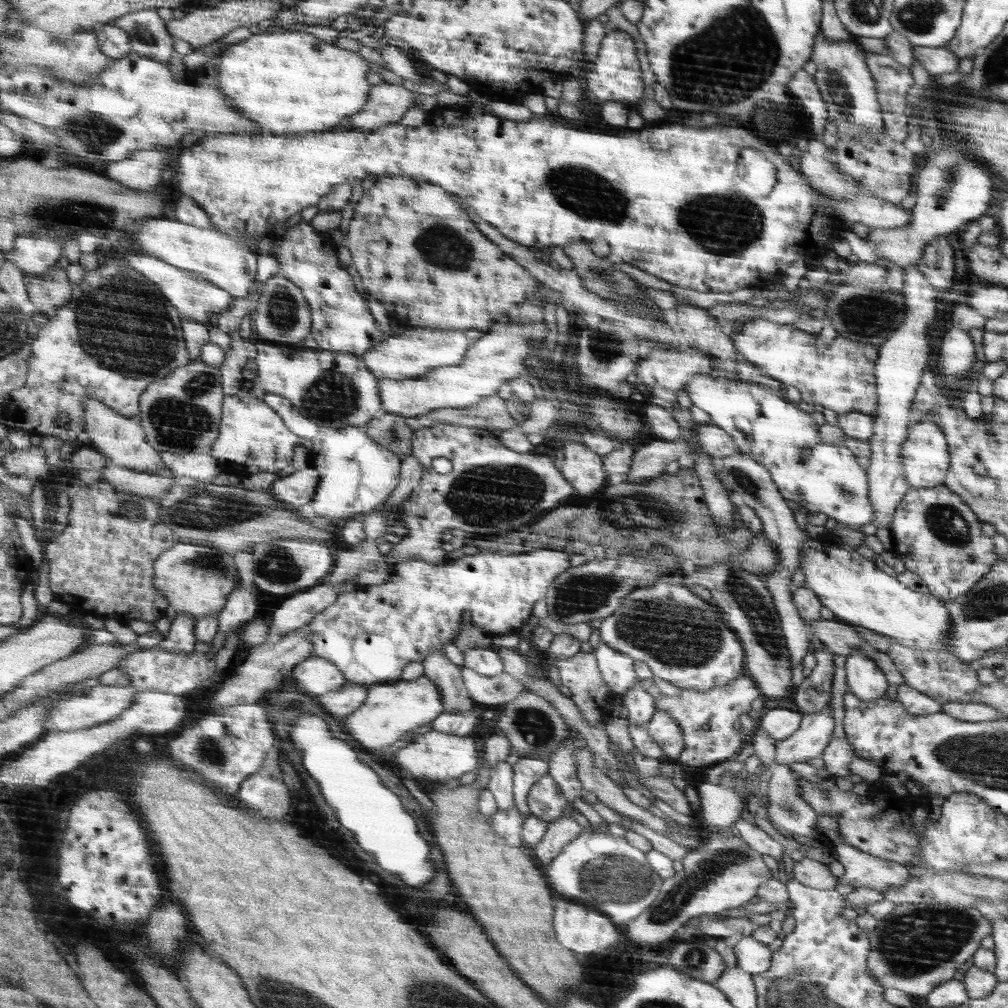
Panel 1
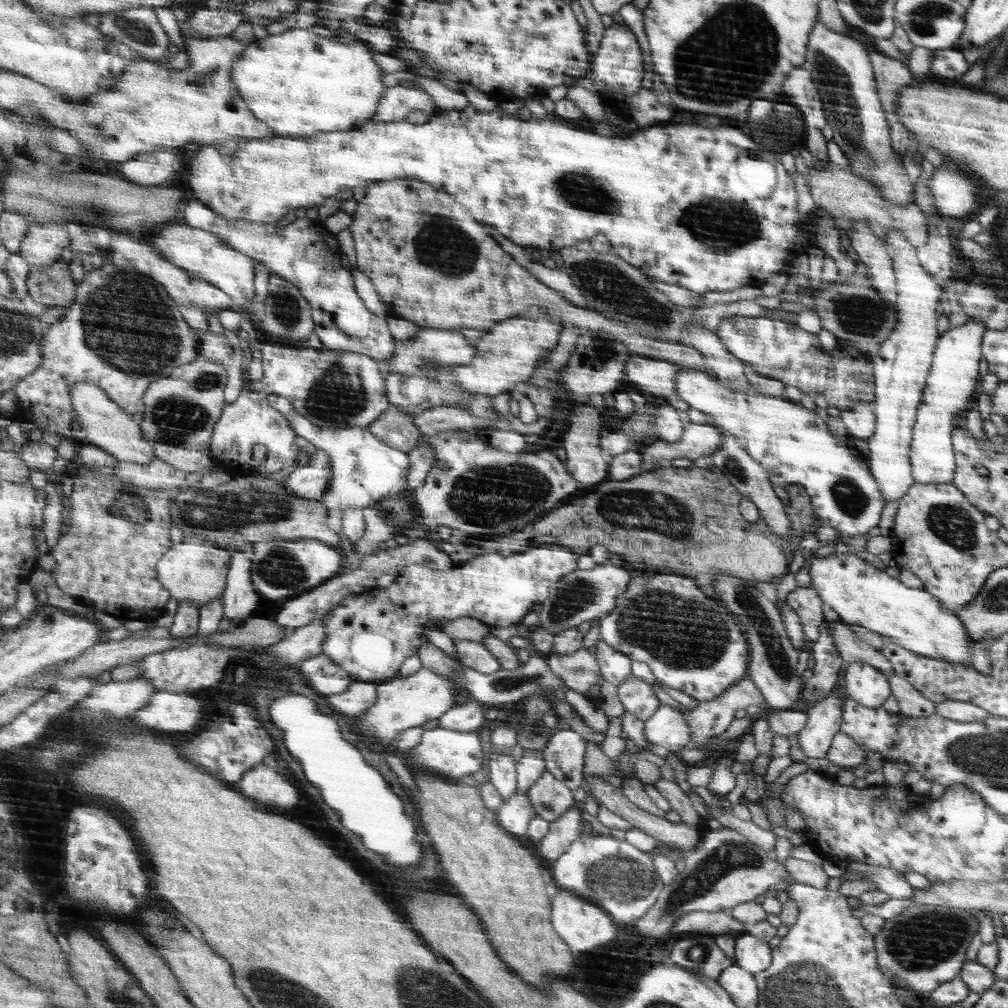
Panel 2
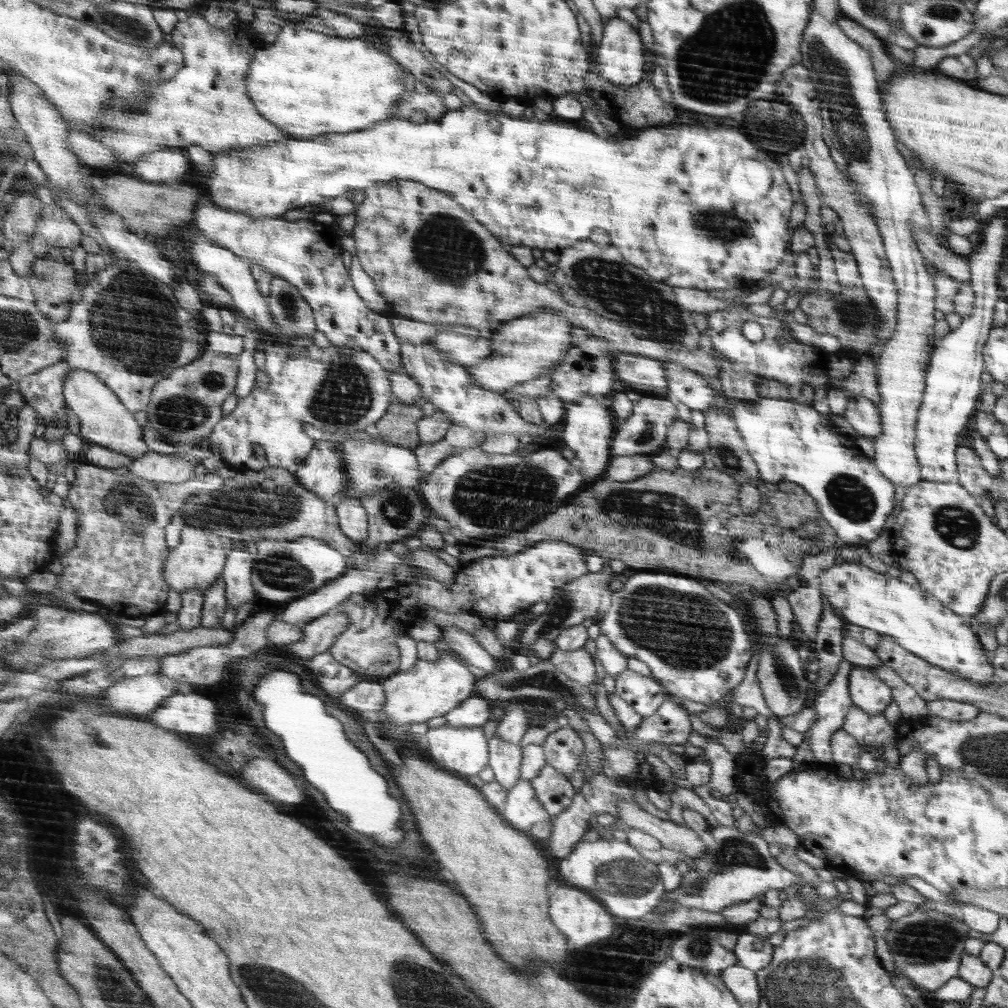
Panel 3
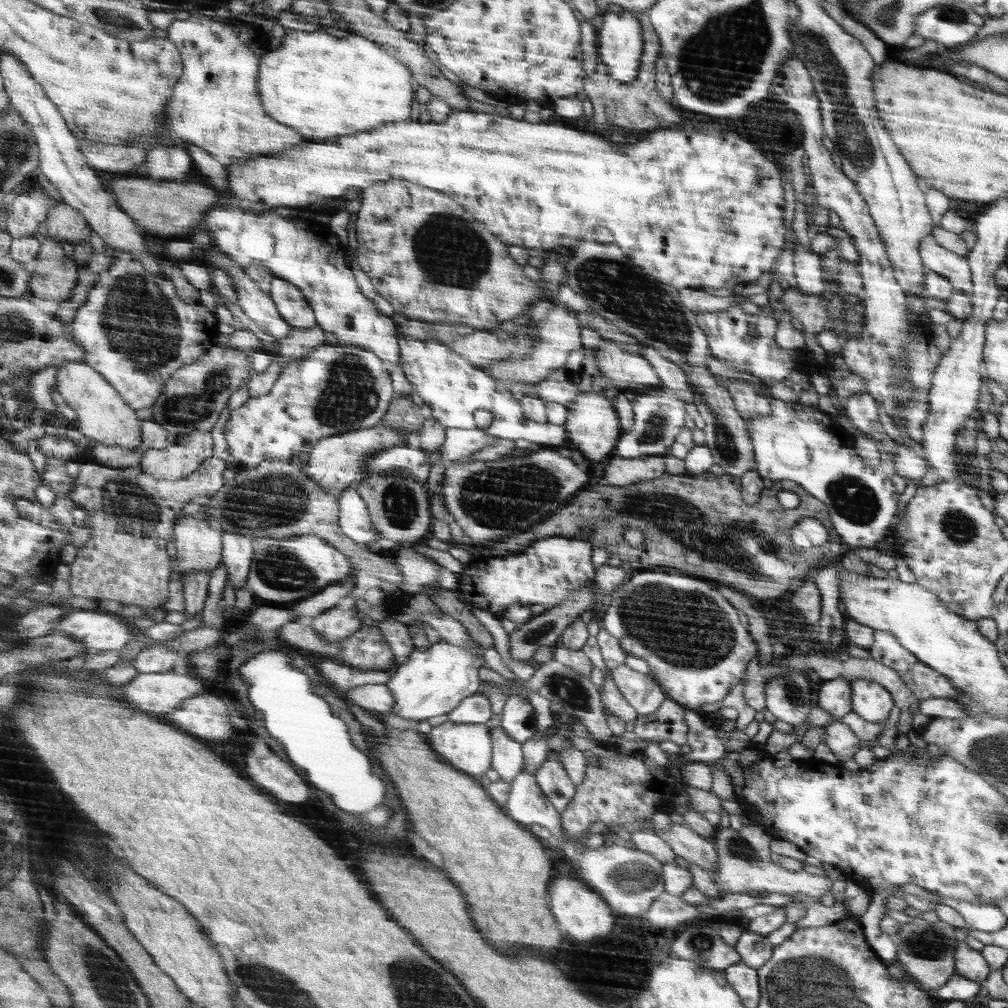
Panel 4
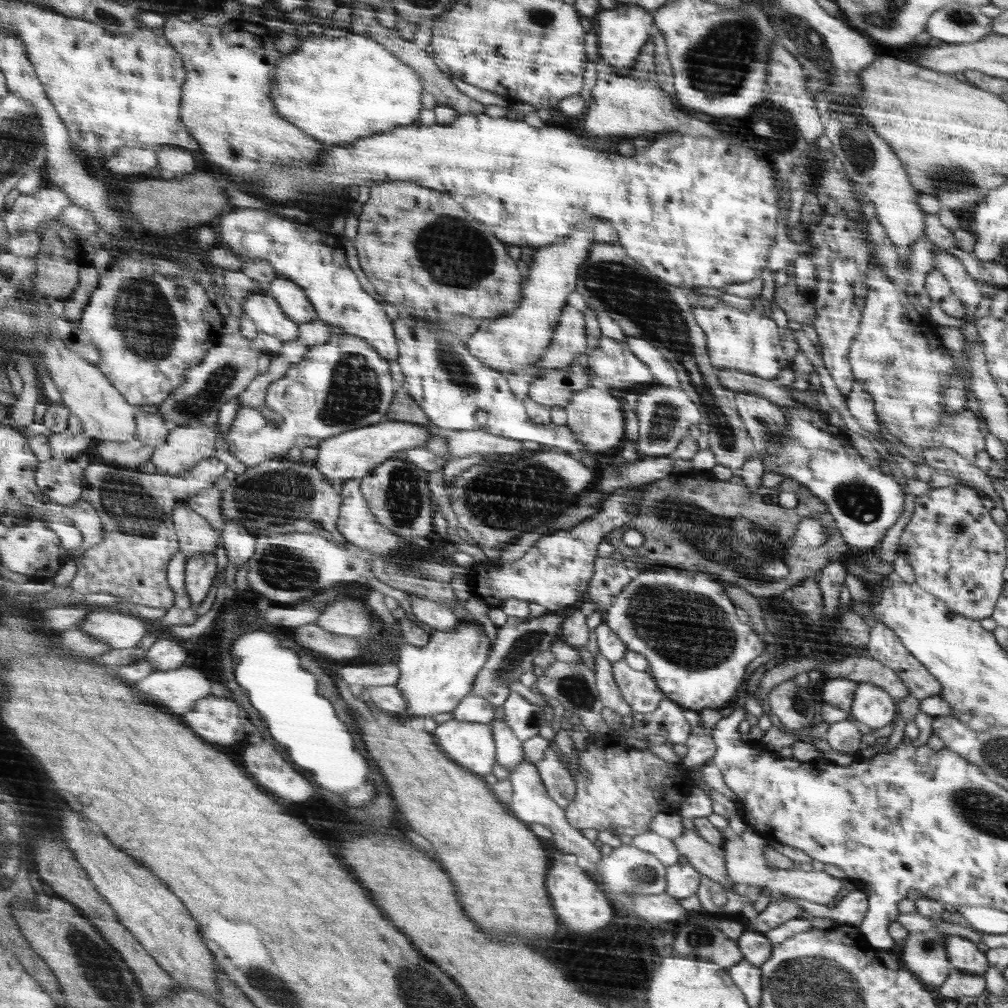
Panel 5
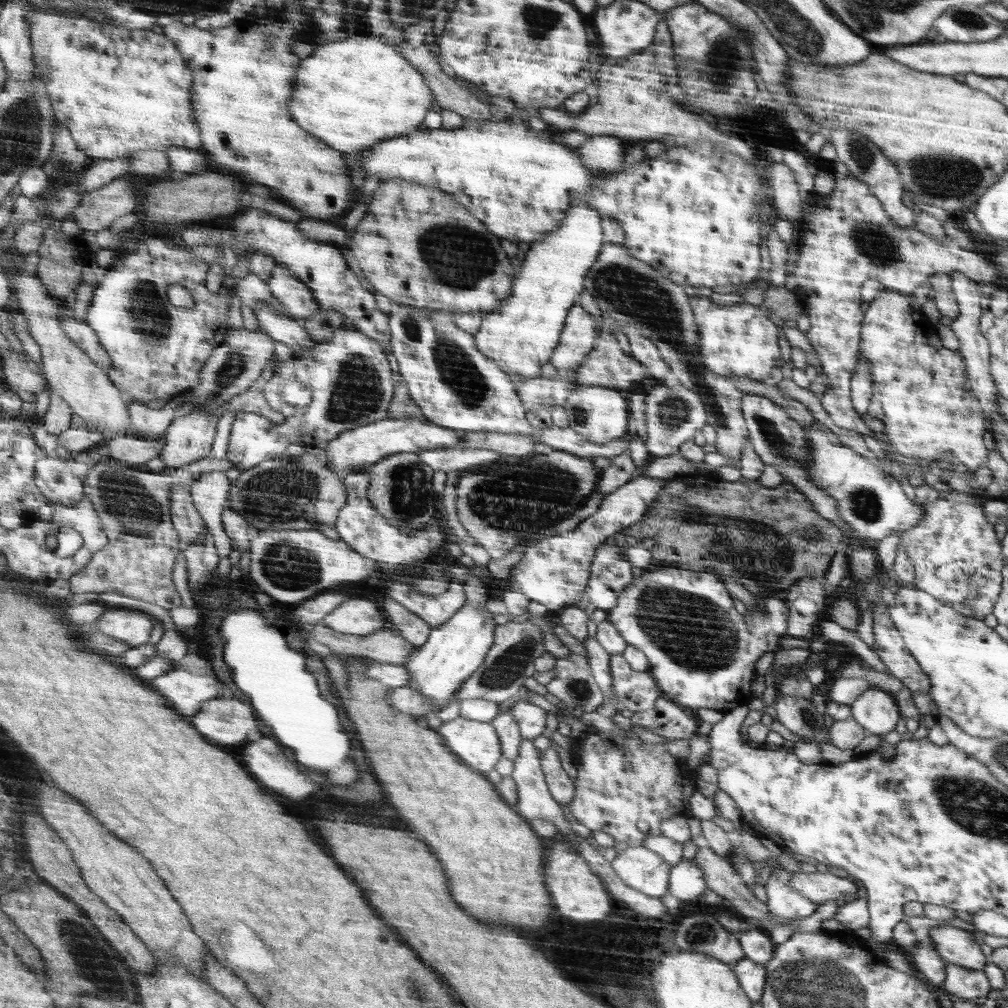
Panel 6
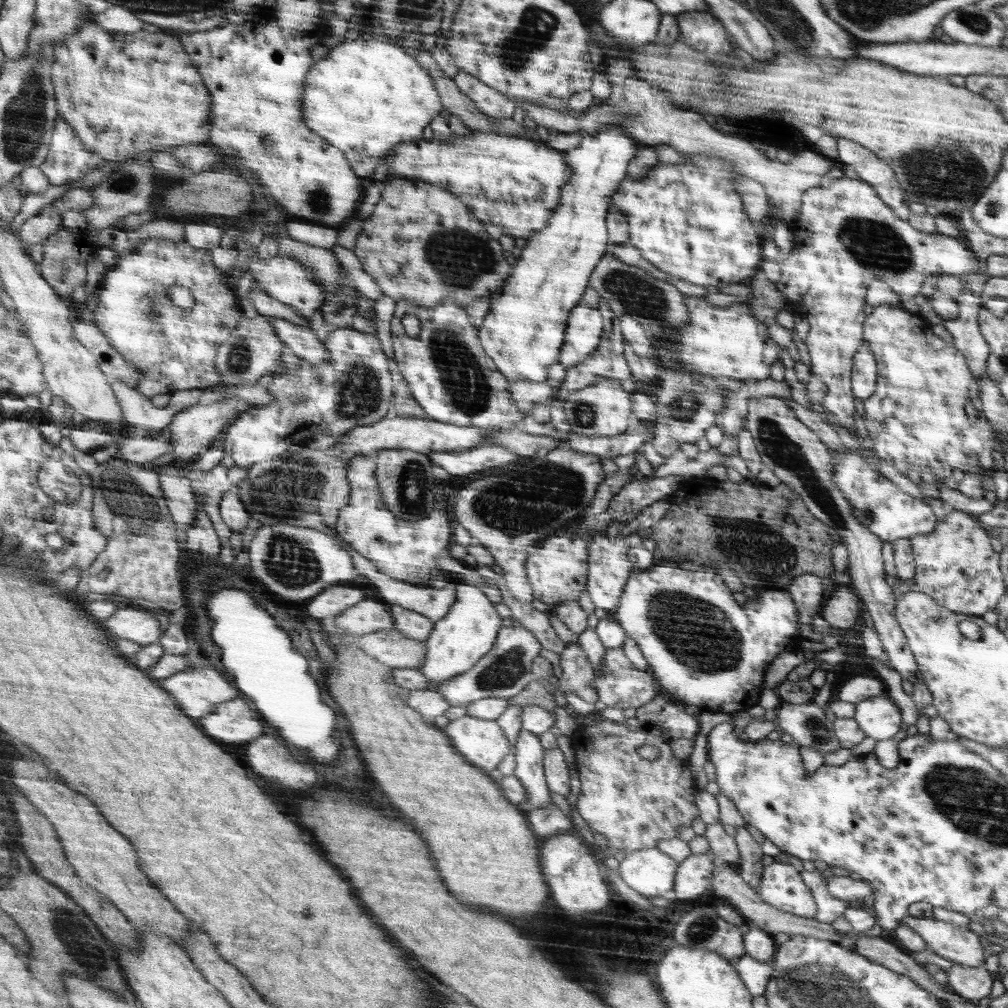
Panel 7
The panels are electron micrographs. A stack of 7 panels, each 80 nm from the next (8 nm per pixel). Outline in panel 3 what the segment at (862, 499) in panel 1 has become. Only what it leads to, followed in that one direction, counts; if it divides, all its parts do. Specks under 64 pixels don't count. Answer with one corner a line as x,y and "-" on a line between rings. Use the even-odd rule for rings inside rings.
661,361
665,370
667,390
676,402
686,404
691,410
724,409
728,411
740,431
749,456
754,460
762,482
796,482
813,496
821,510
822,520
834,530
841,545
866,546
871,540
885,533
887,517
894,509
895,490
888,478
884,478
869,458
862,456
850,438
833,429
829,416
824,416
804,401
761,398
755,402
735,402
724,392
709,387
708,379
696,371
684,368
680,363

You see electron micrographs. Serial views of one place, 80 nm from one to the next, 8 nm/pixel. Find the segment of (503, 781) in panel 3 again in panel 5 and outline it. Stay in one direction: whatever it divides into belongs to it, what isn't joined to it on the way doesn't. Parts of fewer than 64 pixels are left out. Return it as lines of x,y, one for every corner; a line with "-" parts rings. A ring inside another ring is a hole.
493,719
493,736
496,739
497,763
507,768
510,773
523,761
523,742
512,732
506,719

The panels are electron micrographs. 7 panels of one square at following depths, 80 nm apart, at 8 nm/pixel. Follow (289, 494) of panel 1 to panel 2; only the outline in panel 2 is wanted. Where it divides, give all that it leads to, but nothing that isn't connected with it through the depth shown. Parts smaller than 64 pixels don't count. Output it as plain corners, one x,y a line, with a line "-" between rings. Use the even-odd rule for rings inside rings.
316,450
310,455
306,466
297,467
284,482
284,490
298,498
320,501
324,498
330,481
328,454

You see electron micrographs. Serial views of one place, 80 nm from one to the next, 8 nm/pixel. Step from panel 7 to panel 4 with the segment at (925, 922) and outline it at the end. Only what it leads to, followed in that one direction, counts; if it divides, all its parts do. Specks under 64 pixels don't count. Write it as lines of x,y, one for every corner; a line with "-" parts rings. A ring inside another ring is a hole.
964,940
958,941
954,959
957,960
956,974
969,978
972,982
984,984
992,970
981,952
972,950

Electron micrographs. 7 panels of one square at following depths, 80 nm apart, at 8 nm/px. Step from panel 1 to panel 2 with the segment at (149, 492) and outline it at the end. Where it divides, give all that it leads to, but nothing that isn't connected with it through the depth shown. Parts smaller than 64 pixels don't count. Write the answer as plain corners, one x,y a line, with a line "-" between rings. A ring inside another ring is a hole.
159,457
154,458
152,464
120,462
114,470
118,478
132,482
136,490
170,490
187,486
188,474

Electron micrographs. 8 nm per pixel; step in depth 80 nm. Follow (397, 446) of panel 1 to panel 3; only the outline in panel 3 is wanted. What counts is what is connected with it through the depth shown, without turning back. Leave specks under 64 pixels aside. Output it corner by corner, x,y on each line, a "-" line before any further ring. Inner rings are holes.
394,401
388,412
371,429
383,442
411,448
420,444
417,422
424,417
418,405

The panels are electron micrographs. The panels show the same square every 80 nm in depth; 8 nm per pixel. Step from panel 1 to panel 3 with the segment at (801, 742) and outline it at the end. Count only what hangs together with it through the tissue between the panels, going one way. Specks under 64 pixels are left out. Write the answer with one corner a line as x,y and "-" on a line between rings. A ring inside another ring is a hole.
846,659
840,661
832,680
815,698
814,710
817,718
806,731
810,746
819,764
833,761
831,737
842,729
845,716
853,705
849,693
849,674
853,665

